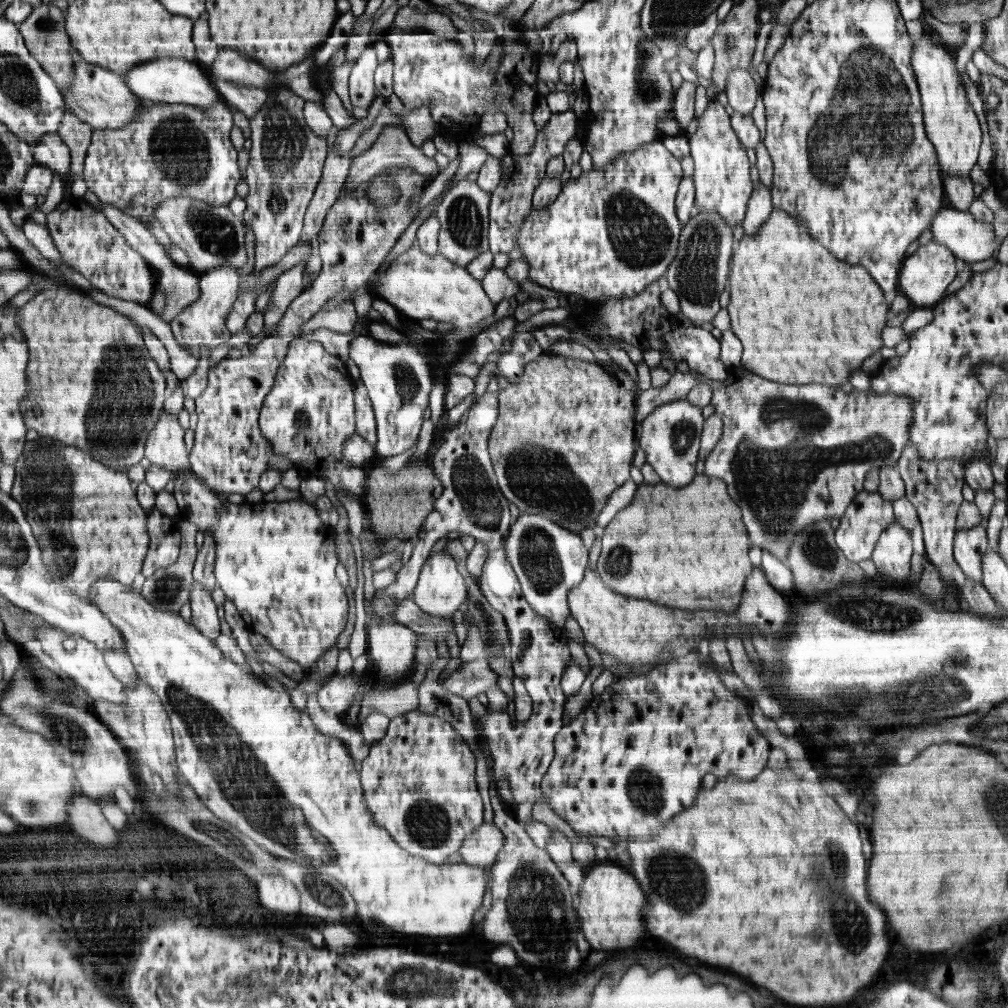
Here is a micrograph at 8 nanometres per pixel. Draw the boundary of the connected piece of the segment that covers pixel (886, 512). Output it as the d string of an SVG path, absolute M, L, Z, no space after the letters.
M858 492L840 518L839 528L835 530L835 541L844 556L850 561L859 563L871 558L880 534L891 524L897 522L892 503L884 500L880 492Z

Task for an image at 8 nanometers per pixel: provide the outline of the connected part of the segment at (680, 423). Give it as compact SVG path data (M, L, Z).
M687 399L666 402L639 423L639 447L644 450L647 463L658 473L662 483L680 488L688 486L694 480L702 424L702 410L692 406Z

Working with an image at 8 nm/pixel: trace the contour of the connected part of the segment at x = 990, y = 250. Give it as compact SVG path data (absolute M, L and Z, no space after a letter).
M941 208L929 229L934 243L946 246L956 258L968 263L996 256L1002 242L995 237L994 224L980 222L968 211L954 208Z

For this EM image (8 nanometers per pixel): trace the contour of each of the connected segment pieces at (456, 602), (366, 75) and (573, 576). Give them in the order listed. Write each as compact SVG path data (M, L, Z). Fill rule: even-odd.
M448 550L435 552L422 566L411 599L422 612L450 617L466 600L466 583Z
M369 44L351 68L348 80L350 100L354 107L368 110L375 100L374 70L377 64L373 44Z
M520 513L510 525L504 541L506 558L520 582L524 600L536 614L544 616L557 627L564 627L566 618L571 615L569 592L585 579L588 551L584 550L580 535L539 514Z

